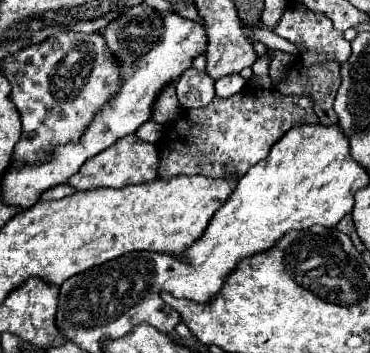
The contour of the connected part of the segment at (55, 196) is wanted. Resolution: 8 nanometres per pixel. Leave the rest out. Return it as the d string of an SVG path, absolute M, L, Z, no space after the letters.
M62 184L47 190L42 194L40 200L59 200L72 195L76 190L68 184Z

